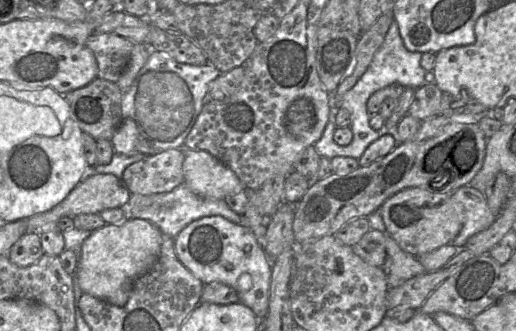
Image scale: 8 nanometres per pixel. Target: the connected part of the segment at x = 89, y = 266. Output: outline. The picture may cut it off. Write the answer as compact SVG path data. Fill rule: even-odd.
M126 219L93 231L82 244L76 270L82 292L116 306L124 306L135 281L156 263L161 243L161 230L144 219Z

